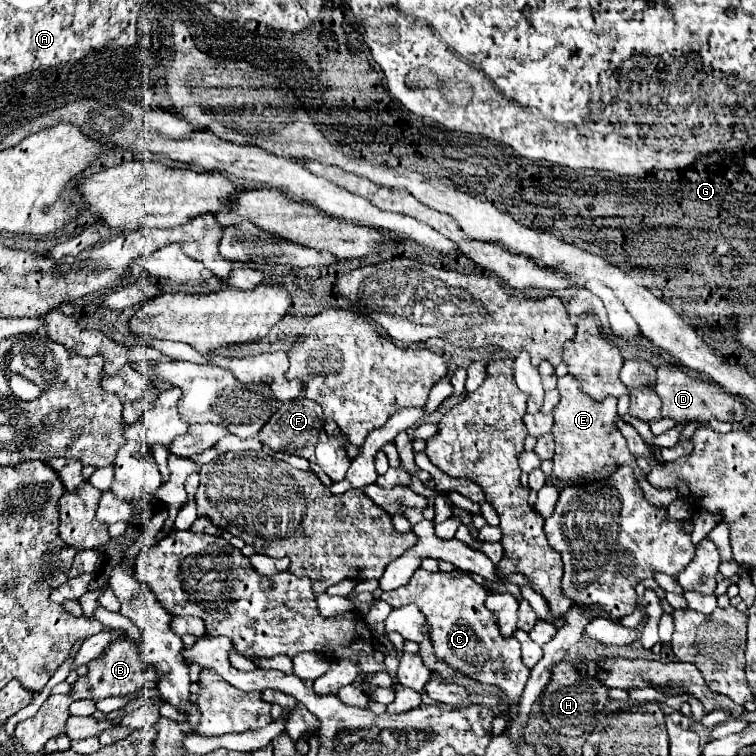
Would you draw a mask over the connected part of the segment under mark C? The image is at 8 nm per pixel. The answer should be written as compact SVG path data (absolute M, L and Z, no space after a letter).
M420 568L414 572L410 584L392 592L382 592L376 600L388 602L392 608L416 604L426 618L430 642L434 644L434 654L438 654L440 660L446 660L446 664L450 662L450 668L456 668L468 678L480 680L484 684L496 684L510 700L518 702L530 670L522 662L520 642L514 636L504 638L498 632L498 622L494 620L494 614L490 614L484 606L486 596L488 592L482 586L478 586L468 576L458 576L458 570L450 574L432 574Z

